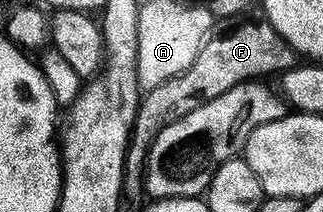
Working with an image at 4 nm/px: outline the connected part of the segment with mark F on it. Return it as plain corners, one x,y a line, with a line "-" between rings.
263,17
258,20
250,18
219,20
198,53
193,67
143,96
139,117
136,119
134,142
128,153
126,179
129,184
139,184
143,180
144,168
148,166
148,154
156,138
170,125
182,121
182,117
190,117
194,109
202,109
208,102
222,97
236,86
263,80
263,75
278,77
297,67
297,53
282,37
282,33
278,33
278,29
274,29
274,25
270,25

